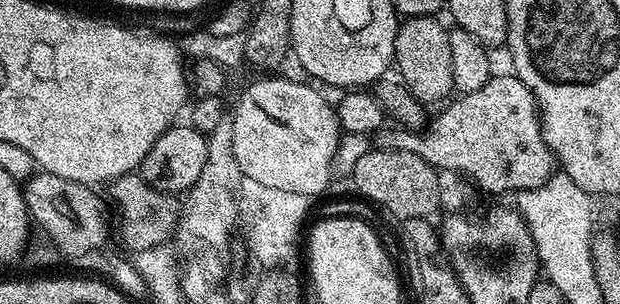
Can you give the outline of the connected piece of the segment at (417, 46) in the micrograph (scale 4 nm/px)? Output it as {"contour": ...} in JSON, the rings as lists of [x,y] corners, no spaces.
{"contour":[[[436,16],[404,18],[397,26],[393,52],[395,69],[401,72],[400,80],[415,100],[426,107],[432,107],[436,101],[444,102],[444,97],[454,92],[449,29],[437,20]]]}

